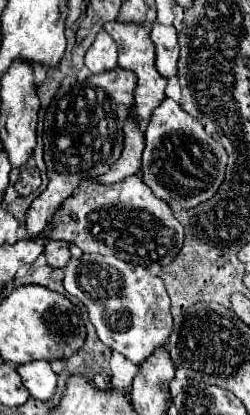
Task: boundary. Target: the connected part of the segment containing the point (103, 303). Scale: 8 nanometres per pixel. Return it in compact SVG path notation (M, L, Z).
M85 253L81 259L71 259L65 267L63 287L87 307L99 339L135 365L141 365L155 349L163 349L173 333L171 305L163 281L139 265L109 255Z

